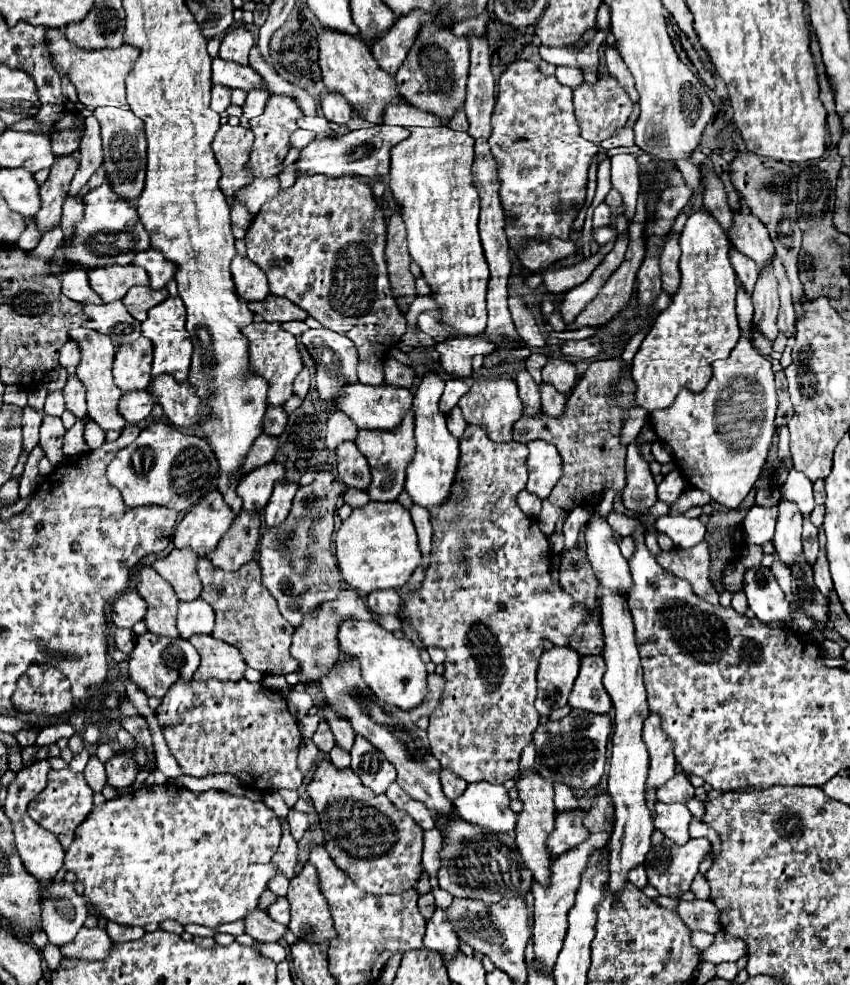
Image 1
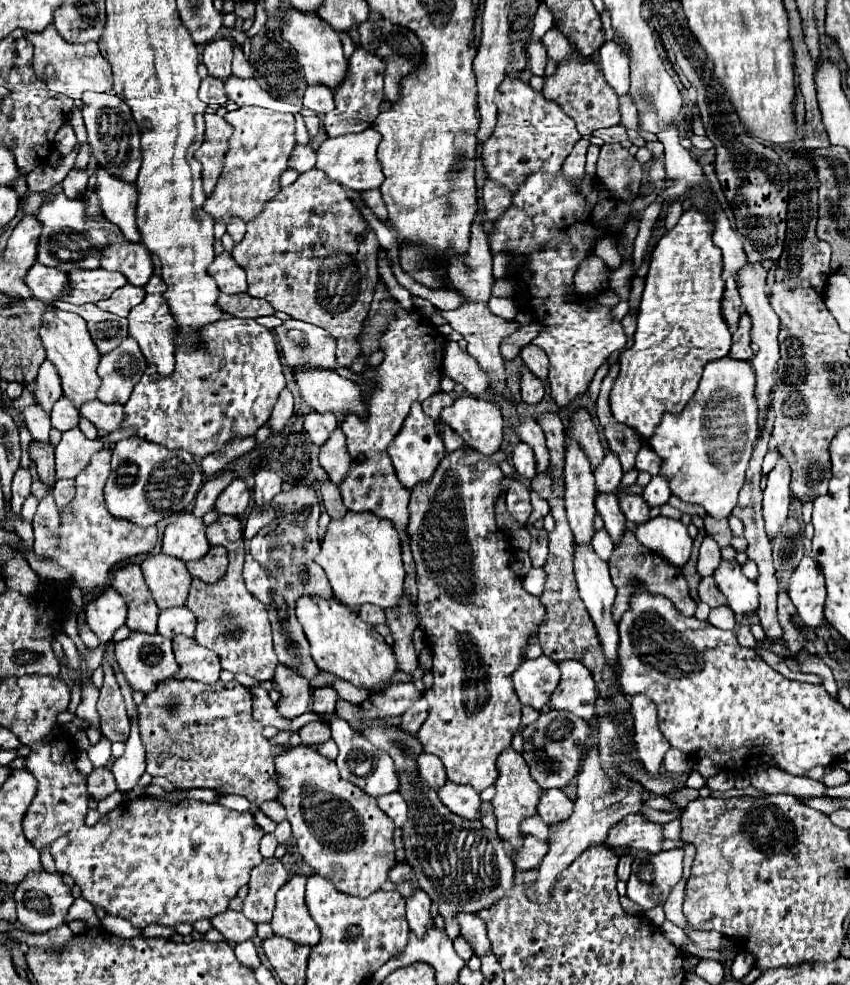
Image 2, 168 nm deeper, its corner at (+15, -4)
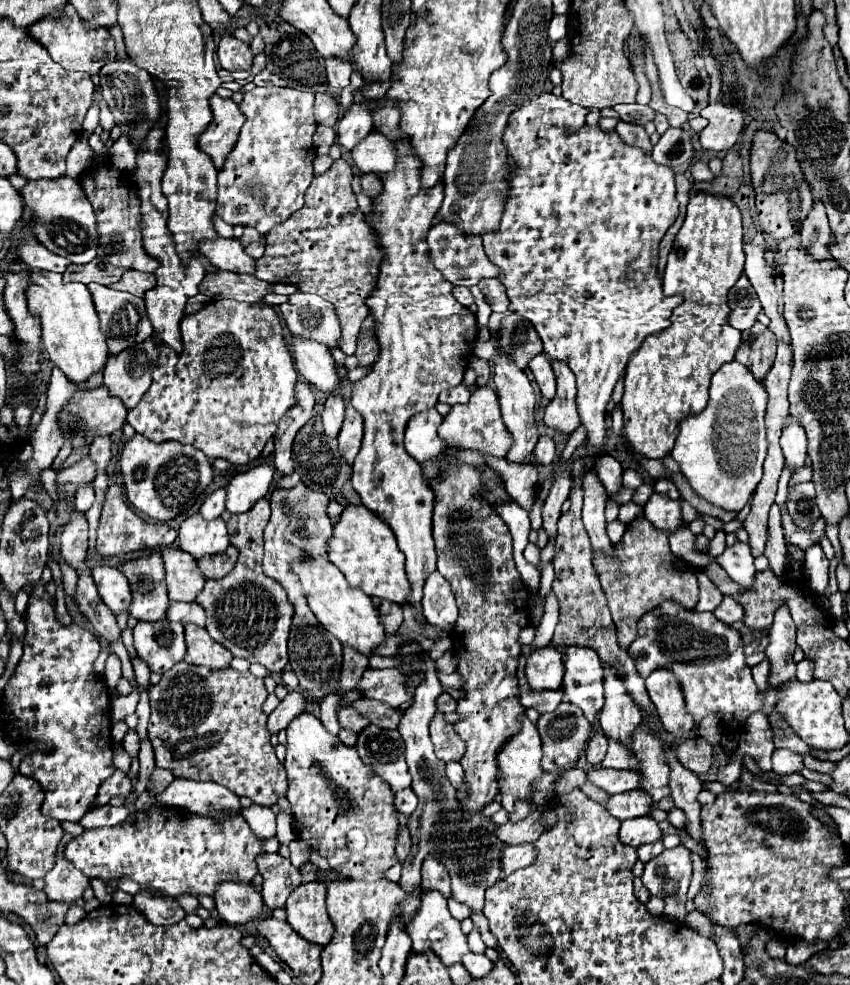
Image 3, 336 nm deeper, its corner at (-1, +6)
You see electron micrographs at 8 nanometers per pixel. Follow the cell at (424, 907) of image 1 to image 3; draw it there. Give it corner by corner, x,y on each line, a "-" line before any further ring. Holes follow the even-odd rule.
400,827
398,831
398,845
396,845
396,855
400,859
400,863
404,863
410,855
410,849
412,849
412,843
410,843
410,831
406,827

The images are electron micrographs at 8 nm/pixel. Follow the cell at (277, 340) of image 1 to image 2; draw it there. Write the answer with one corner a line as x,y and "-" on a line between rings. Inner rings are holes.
220,319
198,329
196,337
188,339
192,327
176,327
176,367
170,377
152,375
152,369
146,369
140,383
136,383
132,397
124,405
124,423
120,429
134,429
134,435
164,445
168,449
184,449
194,457
224,455
224,447
232,439
244,439
254,435
272,413
280,391
286,387
284,369
276,349
276,339
270,329
258,325
254,319

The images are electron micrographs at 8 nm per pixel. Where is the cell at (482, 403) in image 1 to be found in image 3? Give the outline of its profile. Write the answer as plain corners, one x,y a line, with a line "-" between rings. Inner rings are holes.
478,387
472,393
468,403
454,405
450,413
444,417
438,433
440,437
444,437
444,441
448,441
450,447
474,449
474,451
482,451
494,457
506,457
508,449
512,447
512,433
508,433
508,427
502,421
498,395
490,387

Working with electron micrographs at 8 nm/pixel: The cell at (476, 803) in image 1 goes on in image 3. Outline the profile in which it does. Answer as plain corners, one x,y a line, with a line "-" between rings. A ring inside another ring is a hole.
448,763
446,765
446,775
448,775
450,783
454,785
454,789
466,787
466,783
464,783
464,769
462,769
460,763

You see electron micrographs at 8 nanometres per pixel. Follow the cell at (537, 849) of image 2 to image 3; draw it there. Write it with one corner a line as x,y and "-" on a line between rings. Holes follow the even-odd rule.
520,843
520,845
508,845
504,849
504,857
502,857
502,869
504,873
512,873
516,869
522,869
526,865
530,865
532,861
536,861
536,847
534,843

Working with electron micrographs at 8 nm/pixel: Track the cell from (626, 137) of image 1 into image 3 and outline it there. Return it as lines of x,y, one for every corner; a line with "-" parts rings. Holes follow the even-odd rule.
614,105
614,111
618,113
618,117
626,123
634,123
634,125
646,125
648,121
654,119
654,111
648,105

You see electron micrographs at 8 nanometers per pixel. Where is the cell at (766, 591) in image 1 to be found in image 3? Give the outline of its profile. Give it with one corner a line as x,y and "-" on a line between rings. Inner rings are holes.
738,541
734,547
726,547
726,551
718,557
718,563
724,567
732,581
746,589
752,589
756,581
756,567
754,557
750,553
750,545

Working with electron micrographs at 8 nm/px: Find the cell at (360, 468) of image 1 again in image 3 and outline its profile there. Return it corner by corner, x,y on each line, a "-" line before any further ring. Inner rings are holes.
352,405
346,407
346,419
342,431
338,433
338,449
342,457
352,465
362,443
362,417

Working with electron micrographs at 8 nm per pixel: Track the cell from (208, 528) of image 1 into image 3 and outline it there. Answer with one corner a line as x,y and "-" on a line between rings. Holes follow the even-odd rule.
194,513
182,521
178,531
178,545
182,551
188,551
196,559
224,553
230,545
226,523
222,517
206,521
200,513

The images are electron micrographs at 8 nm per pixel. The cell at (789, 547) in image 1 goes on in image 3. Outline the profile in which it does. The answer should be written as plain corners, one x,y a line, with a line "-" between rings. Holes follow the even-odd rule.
790,419
788,425
784,427
784,433
782,433
782,439
780,439
780,445
782,445
782,451
784,451
784,459
786,459
786,467
790,471
798,471
800,467
806,465
806,433
804,429
800,427
800,423
796,419

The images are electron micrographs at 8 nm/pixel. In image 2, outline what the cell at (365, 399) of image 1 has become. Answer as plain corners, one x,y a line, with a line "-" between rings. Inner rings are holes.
296,367
294,379
302,399
318,413
358,413
366,417
360,387
336,371
320,367

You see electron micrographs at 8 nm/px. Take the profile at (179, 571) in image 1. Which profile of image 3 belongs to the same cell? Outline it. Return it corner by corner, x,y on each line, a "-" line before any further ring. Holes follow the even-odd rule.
178,547
164,549
162,557
166,565
166,583
168,583
170,599
194,601
206,583
206,577
198,569
196,559

